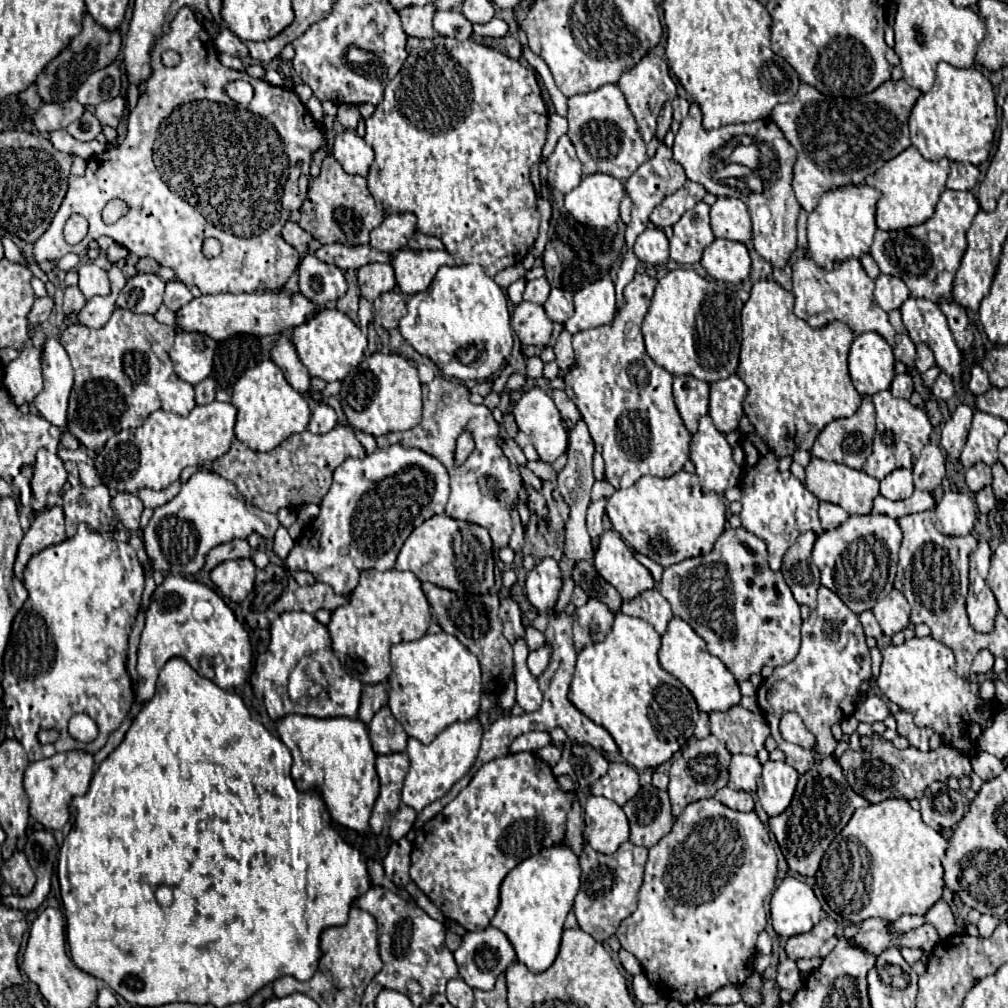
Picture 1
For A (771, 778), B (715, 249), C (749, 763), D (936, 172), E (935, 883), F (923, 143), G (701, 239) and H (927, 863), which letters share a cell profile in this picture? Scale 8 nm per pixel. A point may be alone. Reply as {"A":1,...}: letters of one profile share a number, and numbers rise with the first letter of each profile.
{"A":1,"B":2,"C":3,"D":4,"E":5,"F":6,"G":7,"H":5}

